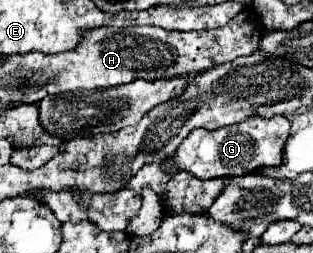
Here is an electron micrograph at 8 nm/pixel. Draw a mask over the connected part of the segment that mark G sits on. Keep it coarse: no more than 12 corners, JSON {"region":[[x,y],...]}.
{"region":[[290,121],[194,129],[164,167],[198,179],[276,167]]}

